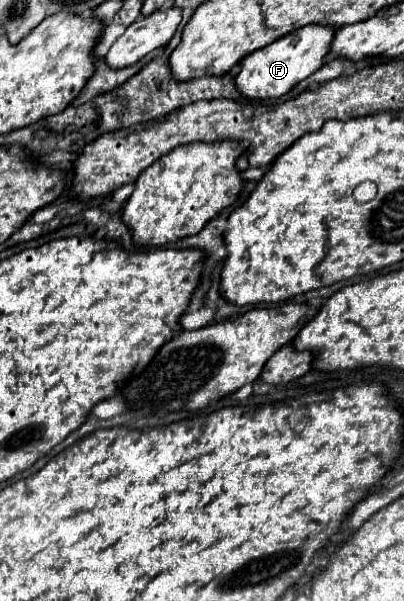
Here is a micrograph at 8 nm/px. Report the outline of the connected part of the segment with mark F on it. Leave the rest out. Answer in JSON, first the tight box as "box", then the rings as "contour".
{"box":[235,26,335,100],"contour":[[[303,26],[269,46],[247,54],[241,60],[241,70],[235,76],[235,88],[249,100],[261,98],[279,98],[289,92],[295,84],[311,76],[323,66],[323,58],[329,52],[329,44],[335,30],[327,30],[327,26]]]}

